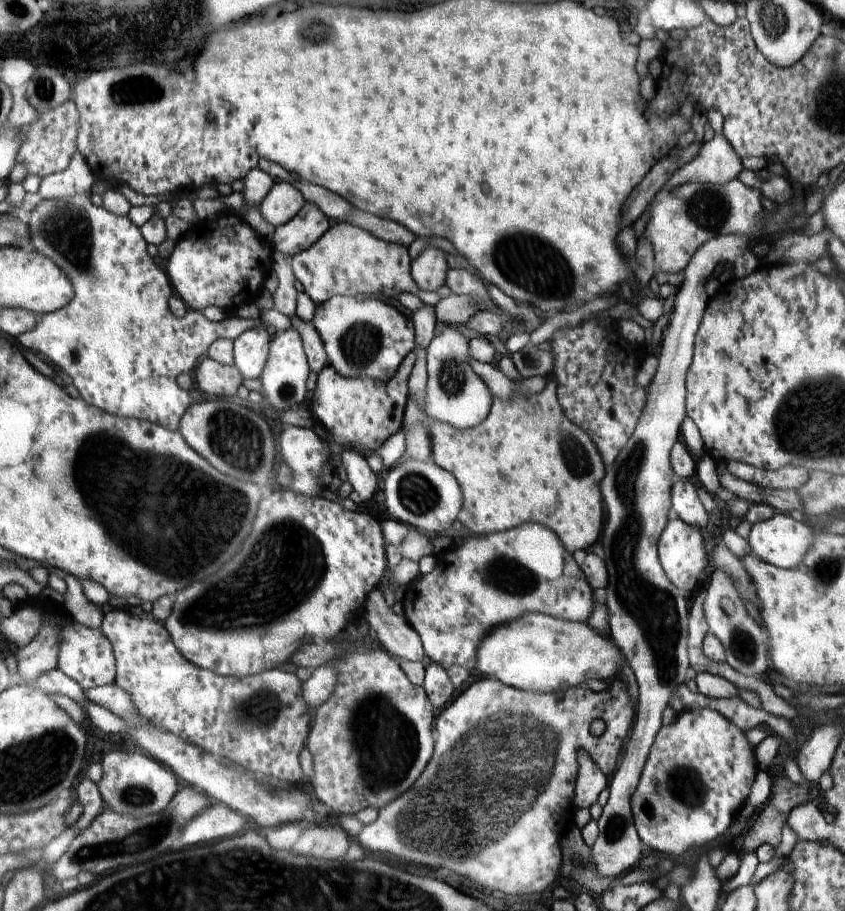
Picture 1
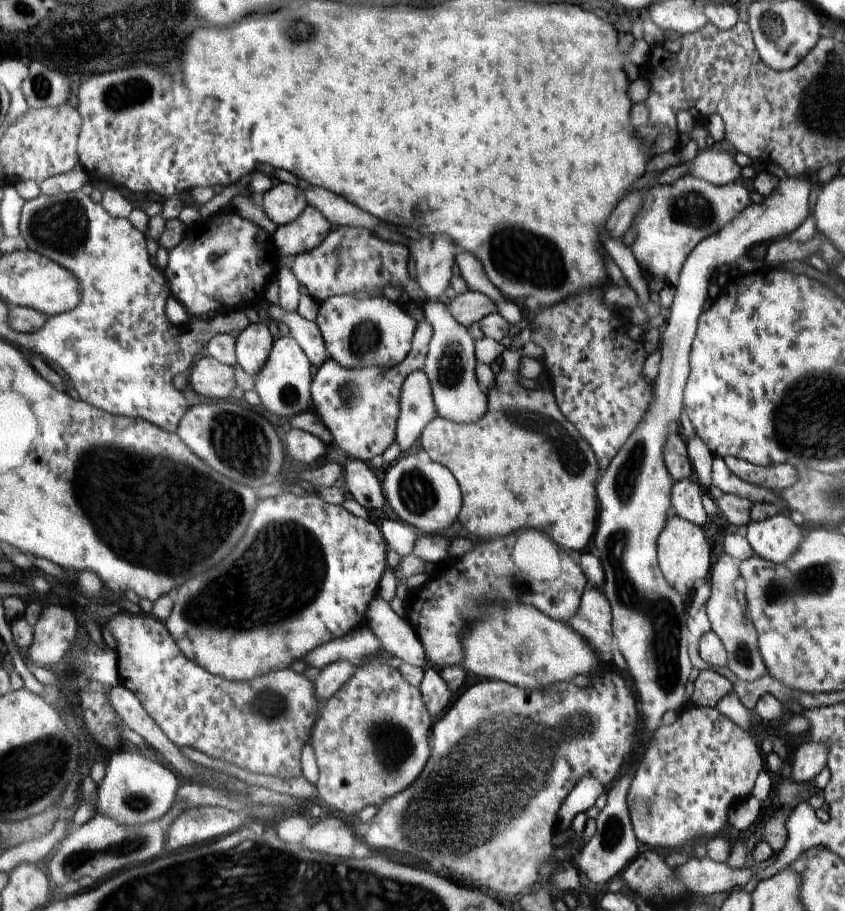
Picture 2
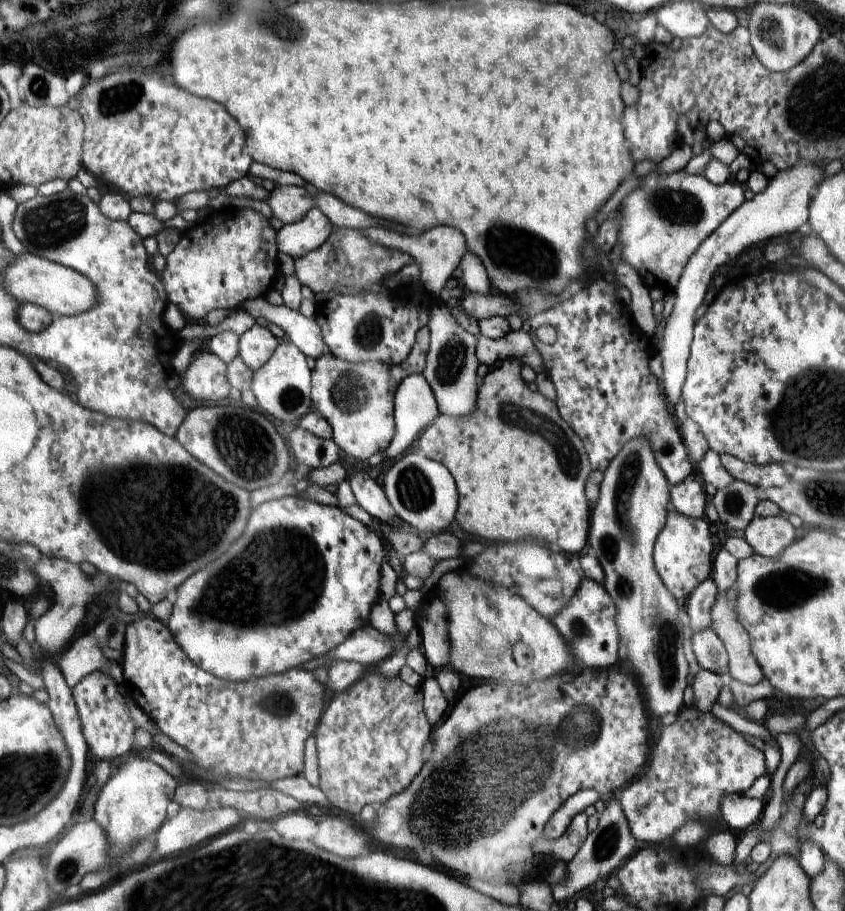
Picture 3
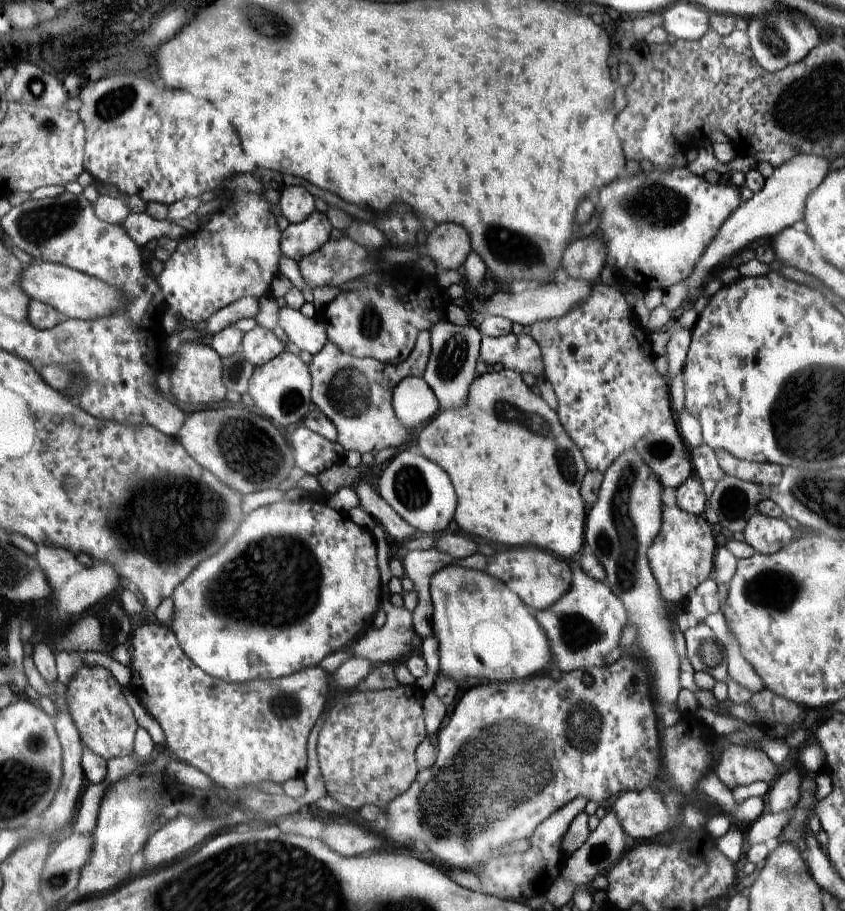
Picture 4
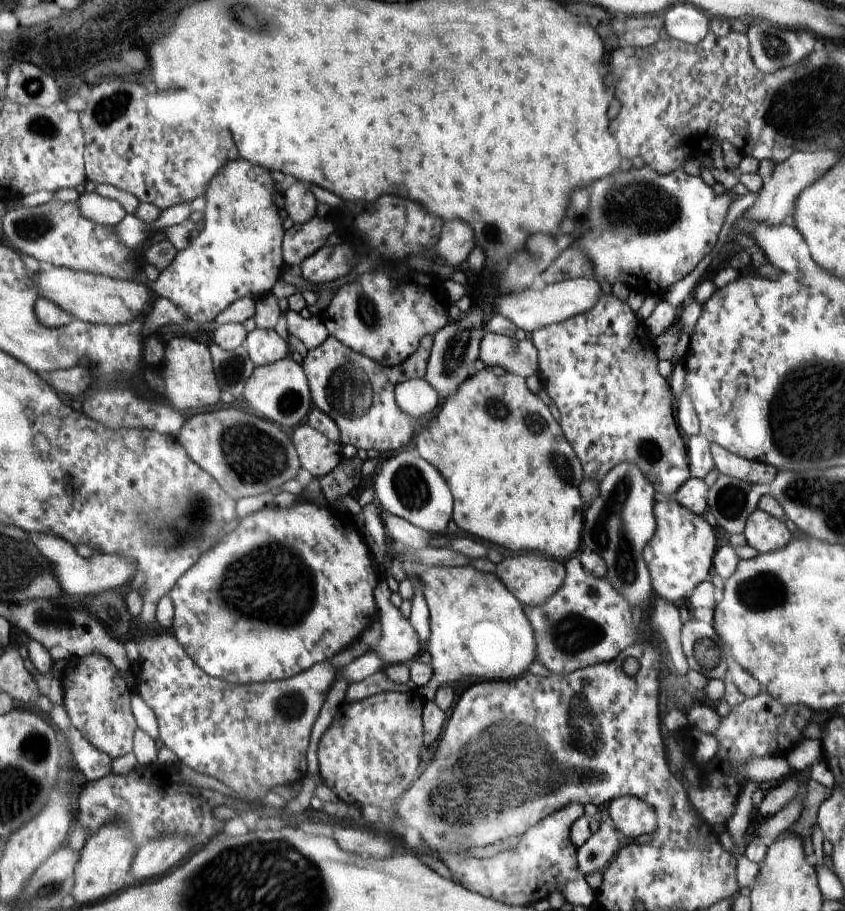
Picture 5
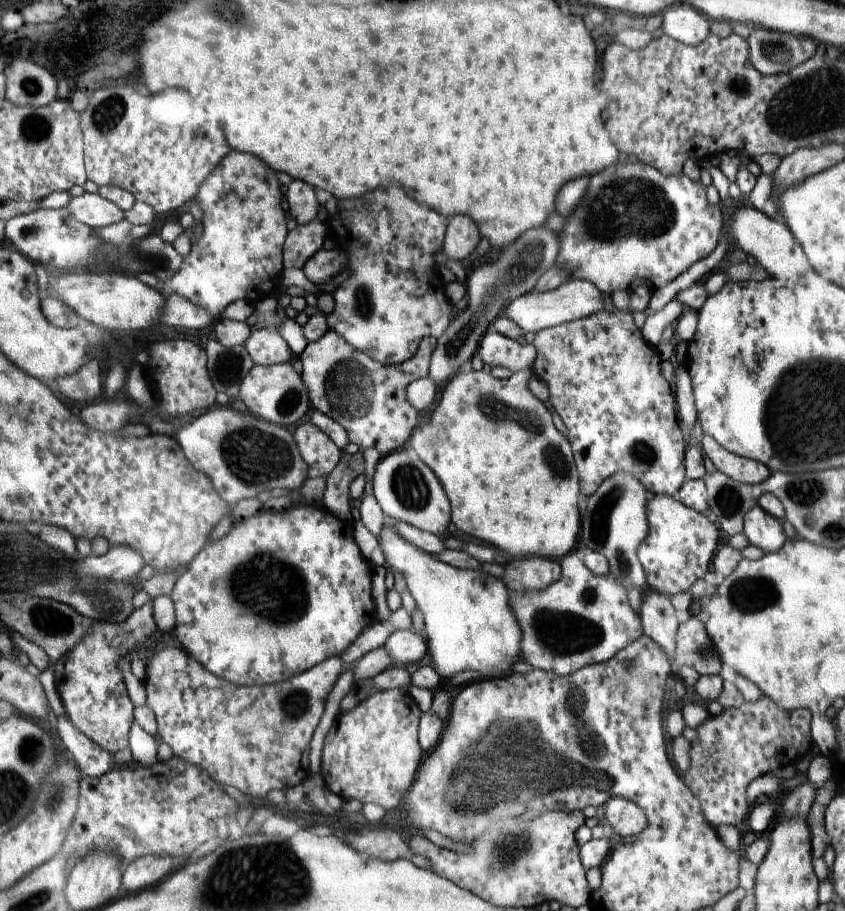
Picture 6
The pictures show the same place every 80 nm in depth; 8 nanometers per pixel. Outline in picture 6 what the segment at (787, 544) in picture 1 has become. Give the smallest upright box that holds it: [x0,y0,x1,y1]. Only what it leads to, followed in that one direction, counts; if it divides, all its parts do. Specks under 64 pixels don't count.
[743,504,786,553]

